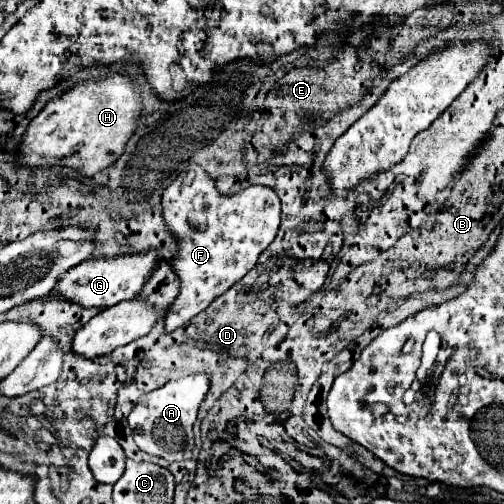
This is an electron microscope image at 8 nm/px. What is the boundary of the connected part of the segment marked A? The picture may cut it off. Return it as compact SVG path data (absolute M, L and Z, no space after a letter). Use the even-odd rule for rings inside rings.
M196 373L196 375L186 375L176 381L168 381L160 389L154 389L146 395L140 397L132 413L128 415L128 425L134 433L136 445L152 455L158 455L166 461L182 461L188 459L194 447L194 435L192 427L196 421L198 407L208 393L210 387L210 377L208 373Z

